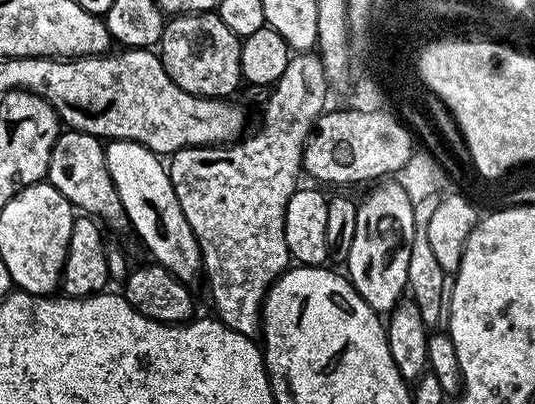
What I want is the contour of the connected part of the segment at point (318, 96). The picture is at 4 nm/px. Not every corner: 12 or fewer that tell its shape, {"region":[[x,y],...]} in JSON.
{"region":[[292,54],[250,135],[169,159],[220,323],[258,336],[327,103]]}

